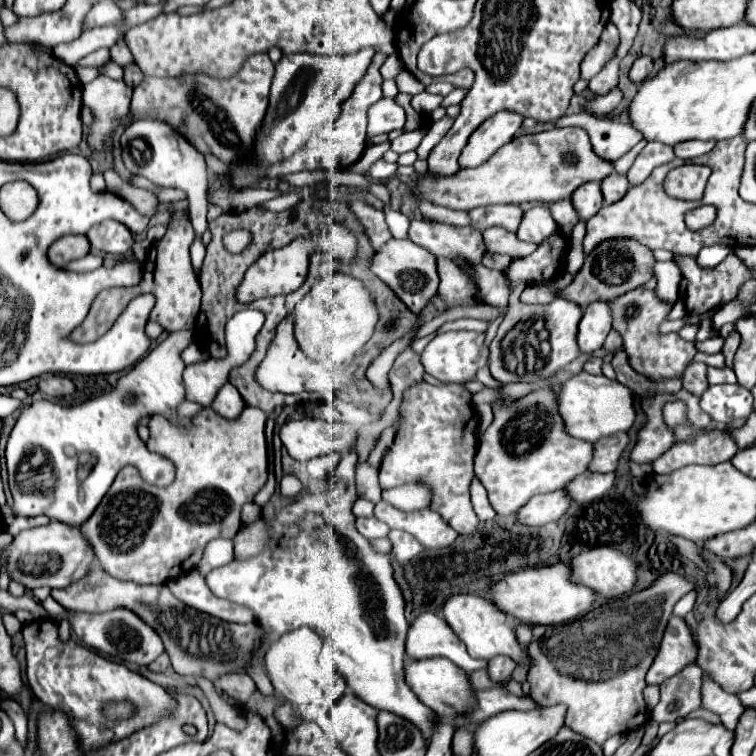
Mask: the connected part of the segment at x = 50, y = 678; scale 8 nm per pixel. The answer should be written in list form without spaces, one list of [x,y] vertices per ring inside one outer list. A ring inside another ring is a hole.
[[[46,618],[38,624],[26,624],[22,628],[22,636],[26,650],[26,676],[34,696],[48,708],[64,710],[74,718],[74,730],[78,732],[84,750],[98,748],[112,740],[122,740],[132,732],[156,722],[174,708],[174,700],[166,694],[166,690],[142,674],[130,670],[124,664],[116,664],[98,656],[72,638],[62,642],[56,620]],[[110,702],[128,702],[136,710],[126,720],[106,720],[104,708]]]

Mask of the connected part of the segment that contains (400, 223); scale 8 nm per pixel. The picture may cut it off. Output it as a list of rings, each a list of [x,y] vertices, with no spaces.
[[[390,198],[384,200],[384,214],[386,214],[386,224],[392,232],[394,238],[406,238],[408,232],[408,220],[404,220],[402,212],[396,212],[390,208]]]

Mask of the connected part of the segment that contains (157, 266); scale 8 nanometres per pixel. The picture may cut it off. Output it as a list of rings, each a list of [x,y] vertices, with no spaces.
[[[174,210],[168,222],[166,234],[152,244],[146,264],[144,264],[144,278],[140,282],[140,292],[150,292],[156,296],[156,306],[150,314],[152,322],[158,322],[166,332],[190,330],[194,328],[196,316],[200,312],[200,284],[190,264],[190,246],[196,240],[196,232],[190,224],[188,212]]]

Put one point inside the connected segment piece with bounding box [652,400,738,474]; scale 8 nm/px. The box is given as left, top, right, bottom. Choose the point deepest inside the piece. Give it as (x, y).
(691, 446)

